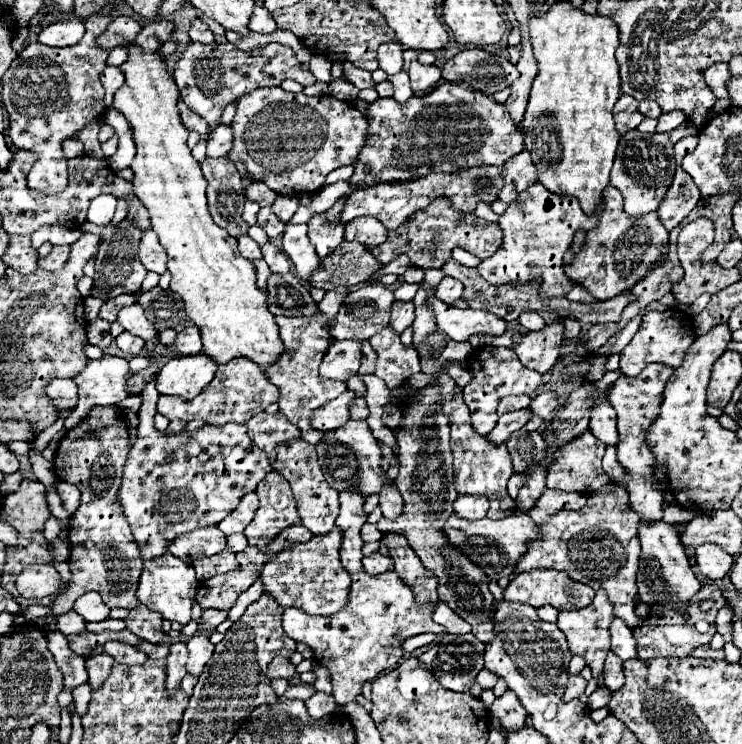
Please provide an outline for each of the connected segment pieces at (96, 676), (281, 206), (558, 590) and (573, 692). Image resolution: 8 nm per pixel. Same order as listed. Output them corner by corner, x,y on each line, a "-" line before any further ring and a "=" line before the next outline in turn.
98,653
86,659
86,671
88,671
88,683
92,689
100,689
100,685
104,683
104,679
108,677
110,669
112,669
112,657
108,657
106,653
=
278,197
278,199
274,201
272,209
274,209
274,213
286,223
286,221
290,221
290,217
296,213
296,209
298,209
298,199
296,199
296,197
=
530,569
524,571
520,575
514,575
510,585
504,589
504,599
506,601
520,601
520,603
528,603
532,607
542,607
542,605
552,605
558,611
576,611
576,609
584,609
586,605
592,603
594,597
594,589
590,585
584,583
576,583
572,581
566,573
562,571
550,571
550,569
=
570,675
568,677
568,685
566,685
566,693
564,693
564,701
572,701
578,695
582,695
586,689
586,679
582,675

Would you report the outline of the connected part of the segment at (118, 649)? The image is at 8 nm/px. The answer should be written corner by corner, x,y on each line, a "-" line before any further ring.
108,641
104,645
104,651
108,655
112,655
118,663
124,663
124,665
136,665
136,663
144,663
148,659
142,651
134,649
128,643
122,643
122,641

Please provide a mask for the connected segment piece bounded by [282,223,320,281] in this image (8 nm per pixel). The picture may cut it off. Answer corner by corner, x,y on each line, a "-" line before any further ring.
286,225
284,235
282,235
282,249
284,253
292,259
296,273
308,281
310,273
316,271
316,267
320,267
320,259
310,243
310,239
306,237
306,225

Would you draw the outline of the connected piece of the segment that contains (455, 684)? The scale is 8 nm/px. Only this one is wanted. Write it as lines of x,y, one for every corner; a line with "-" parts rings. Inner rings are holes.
472,633
444,635
418,659
440,681
444,689
452,689
460,693
470,691
470,685
474,683
476,675
484,665
482,643

